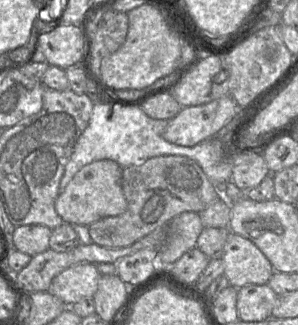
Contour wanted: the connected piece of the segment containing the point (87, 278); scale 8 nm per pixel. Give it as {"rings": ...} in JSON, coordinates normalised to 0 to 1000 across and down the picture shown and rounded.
{"rings":[[[265,809],[195,843],[161,898],[198,917],[221,945],[238,945],[275,917],[319,908],[336,849],[319,812]]]}

